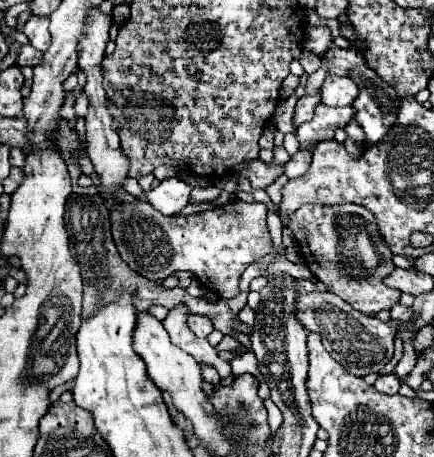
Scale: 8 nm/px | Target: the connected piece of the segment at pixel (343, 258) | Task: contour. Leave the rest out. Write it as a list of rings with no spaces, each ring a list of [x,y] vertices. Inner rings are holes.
[[[306,204],[298,208],[288,222],[288,228],[294,232],[296,246],[304,256],[306,266],[318,278],[324,286],[328,286],[328,292],[340,296],[344,302],[348,302],[354,310],[376,316],[380,310],[390,310],[394,304],[400,302],[402,292],[386,286],[382,278],[394,270],[392,262],[392,250],[382,242],[382,236],[378,234],[378,224],[374,222],[374,216],[370,210],[358,206],[358,204],[334,204],[334,206],[318,206],[318,204]],[[362,236],[368,236],[372,242],[380,264],[374,270],[368,270],[362,264],[358,240]]]

